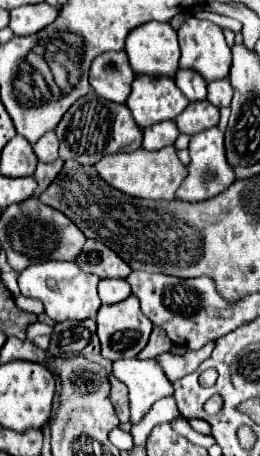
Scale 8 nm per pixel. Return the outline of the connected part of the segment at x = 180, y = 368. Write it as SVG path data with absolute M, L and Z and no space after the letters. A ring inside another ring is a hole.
M215 342L205 344L205 346L199 348L199 350L189 350L189 352L183 354L183 356L161 354L161 356L157 356L157 358L159 358L159 364L161 364L165 376L167 376L171 382L175 382L175 380L179 380L179 378L183 378L183 376L195 372L197 366L199 366L205 358L209 358L213 346L215 346Z

